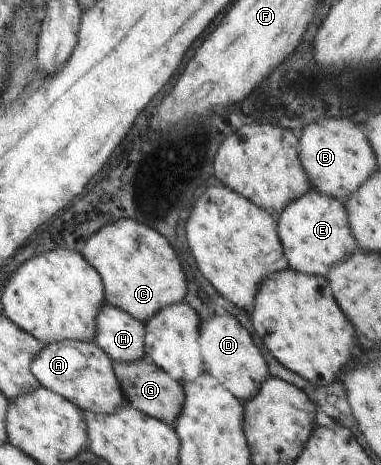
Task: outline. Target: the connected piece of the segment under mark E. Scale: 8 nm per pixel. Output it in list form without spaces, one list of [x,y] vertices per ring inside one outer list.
[[[309,190],[307,195],[302,195],[299,199],[295,199],[293,203],[289,203],[277,218],[277,229],[279,239],[283,247],[283,255],[285,255],[289,266],[303,275],[314,275],[326,278],[327,271],[335,265],[341,263],[345,259],[349,259],[349,255],[353,255],[359,249],[345,211],[344,204],[334,197],[323,195],[317,190]]]

